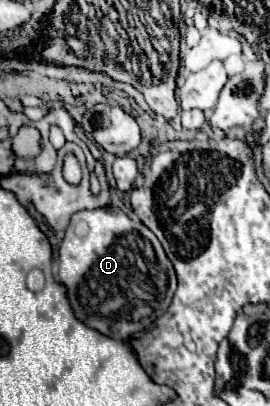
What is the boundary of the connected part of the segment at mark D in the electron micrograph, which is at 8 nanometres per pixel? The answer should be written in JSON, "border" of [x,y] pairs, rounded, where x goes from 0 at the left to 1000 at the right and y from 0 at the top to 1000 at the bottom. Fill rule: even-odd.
{"border":[[[433,510],[307,515],[263,534],[219,603],[219,692],[248,712],[248,736],[278,781],[411,835],[478,835],[493,820],[559,805],[581,781],[611,771],[656,712],[648,663],[589,589],[522,544],[485,544]]]}

